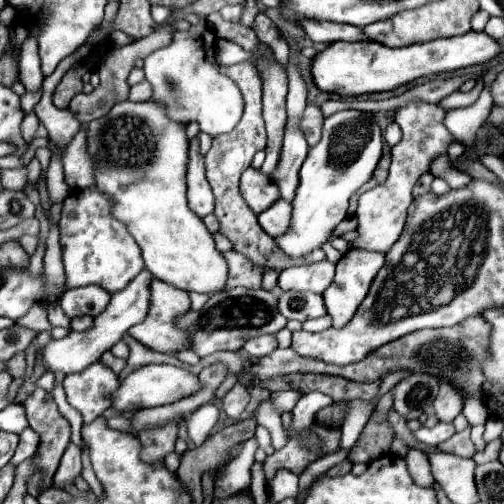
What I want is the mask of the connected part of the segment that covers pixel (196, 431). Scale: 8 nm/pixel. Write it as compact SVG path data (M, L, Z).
M207 403L192 414L192 420L186 421L190 440L196 447L203 444L210 436L218 418L218 408L212 403Z

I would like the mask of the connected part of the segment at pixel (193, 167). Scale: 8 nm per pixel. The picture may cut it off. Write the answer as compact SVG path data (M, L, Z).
M199 138L191 140L189 148L189 172L187 172L187 204L199 216L213 212L213 192L205 178L203 156L199 154Z

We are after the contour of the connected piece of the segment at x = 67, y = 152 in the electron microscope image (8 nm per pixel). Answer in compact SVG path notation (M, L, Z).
M79 130L73 140L63 148L61 152L63 160L63 172L65 172L65 182L69 188L89 188L93 186L93 164L91 156L87 156L87 146L85 146L85 130Z

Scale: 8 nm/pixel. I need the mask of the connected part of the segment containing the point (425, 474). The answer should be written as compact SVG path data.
M413 450L405 456L407 460L407 468L409 468L409 474L411 478L415 480L415 484L419 486L433 486L433 474L431 474L431 464L429 464L429 458L423 450Z

